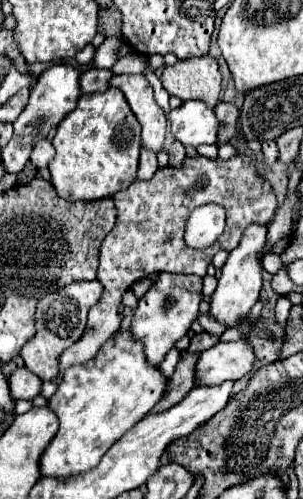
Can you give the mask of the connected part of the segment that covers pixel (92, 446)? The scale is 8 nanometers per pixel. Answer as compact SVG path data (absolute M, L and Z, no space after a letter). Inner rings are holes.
M128 331L120 333L116 341L114 339L106 341L92 361L84 365L74 365L64 373L58 391L52 395L48 403L50 409L56 413L56 417L60 419L60 429L40 457L40 475L54 477L58 481L70 481L72 477L94 469L100 463L102 455L110 449L110 445L118 441L128 429L132 429L162 399L164 391L166 391L166 381L160 375L160 369L150 367L146 363L142 345L134 341Z

